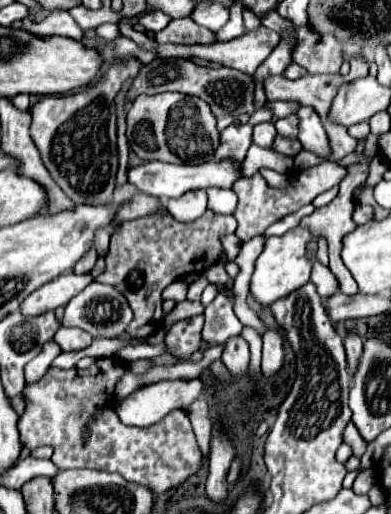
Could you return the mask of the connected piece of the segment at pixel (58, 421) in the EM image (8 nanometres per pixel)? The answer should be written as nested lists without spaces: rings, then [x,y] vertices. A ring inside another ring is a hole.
[[[107,357],[107,359],[97,359],[89,369],[57,369],[49,367],[45,377],[35,381],[33,385],[25,385],[23,389],[23,399],[25,399],[25,413],[19,419],[19,433],[21,433],[21,443],[27,449],[37,449],[41,445],[51,445],[55,449],[51,461],[59,469],[97,469],[97,471],[107,471],[107,473],[121,473],[125,481],[145,485],[153,493],[163,493],[175,485],[181,485],[185,479],[197,473],[199,463],[203,459],[201,449],[197,445],[195,433],[191,429],[189,417],[181,409],[173,409],[167,413],[159,423],[151,427],[127,427],[119,421],[117,413],[107,409],[105,403],[113,397],[113,387],[117,379],[127,371],[127,363]],[[89,429],[89,439],[83,443],[83,433]]]

